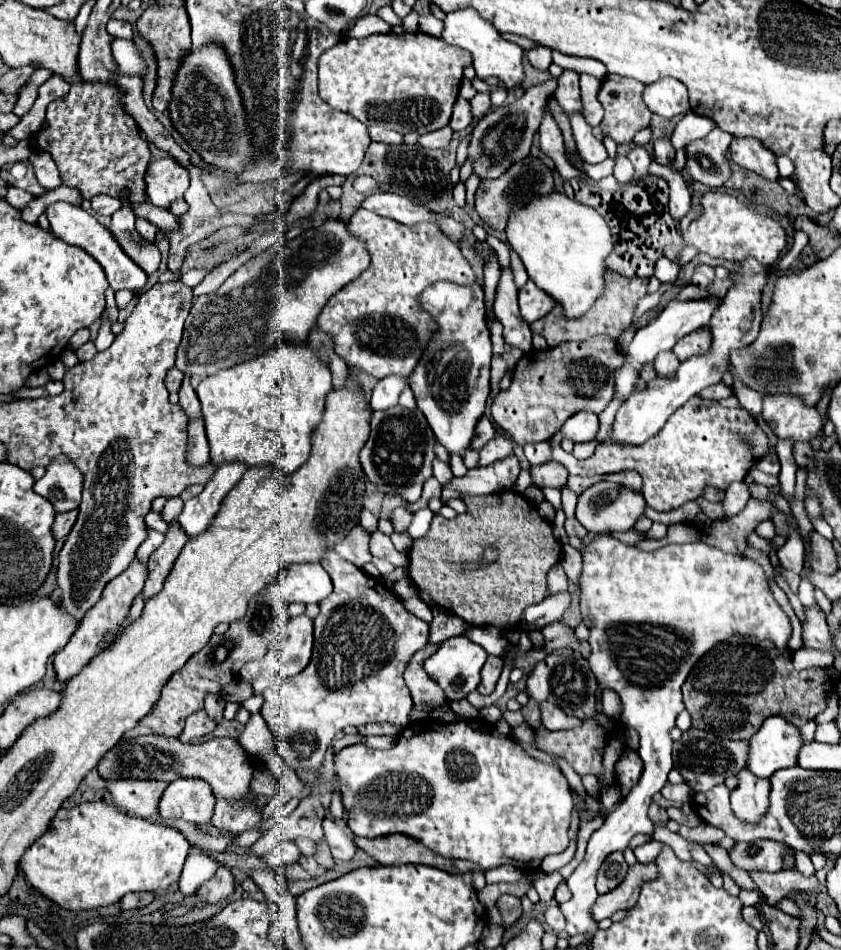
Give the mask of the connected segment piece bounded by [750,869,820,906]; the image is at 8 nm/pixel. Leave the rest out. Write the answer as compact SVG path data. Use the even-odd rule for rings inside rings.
M797 869L780 870L780 872L774 872L774 874L750 872L750 876L758 884L760 892L766 896L770 906L776 906L776 902L786 898L790 892L798 892L798 890L816 892L816 890L820 890L816 876L812 876L812 878L804 877Z

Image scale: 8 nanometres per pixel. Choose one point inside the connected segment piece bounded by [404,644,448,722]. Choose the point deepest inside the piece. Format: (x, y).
(425, 692)

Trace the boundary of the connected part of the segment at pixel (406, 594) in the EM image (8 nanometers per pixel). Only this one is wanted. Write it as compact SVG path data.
M405 576L396 581L394 583L393 589L396 595L402 600L406 600L406 598L410 598L410 596L418 594L419 592L418 588L414 586L414 583L409 576Z

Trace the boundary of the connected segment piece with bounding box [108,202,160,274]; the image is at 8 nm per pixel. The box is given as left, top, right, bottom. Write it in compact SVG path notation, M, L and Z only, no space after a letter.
M124 202L124 208L112 214L110 232L120 244L120 248L146 272L152 274L160 266L160 252L152 242L146 242L134 228L134 212L130 208L130 202Z

